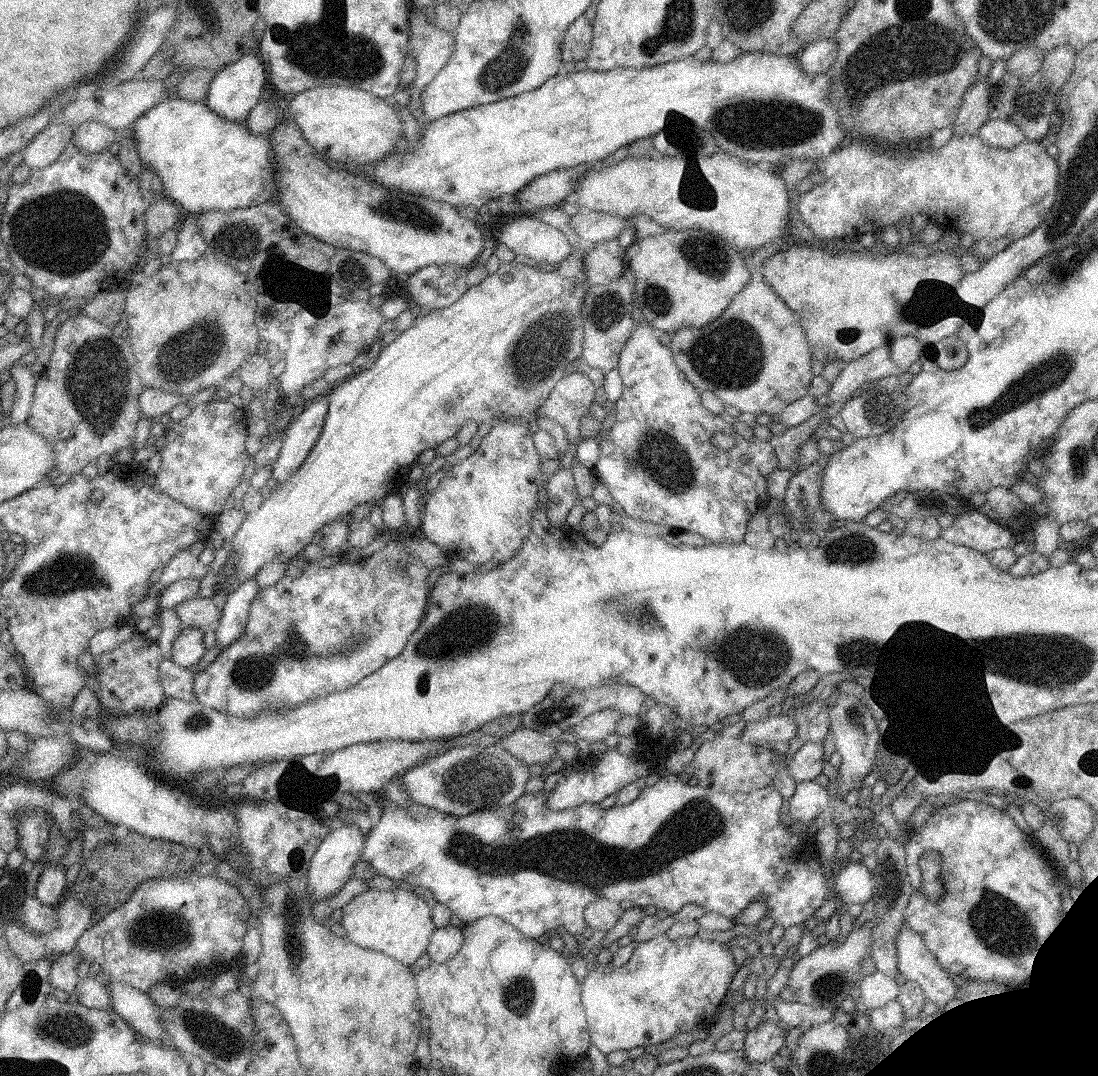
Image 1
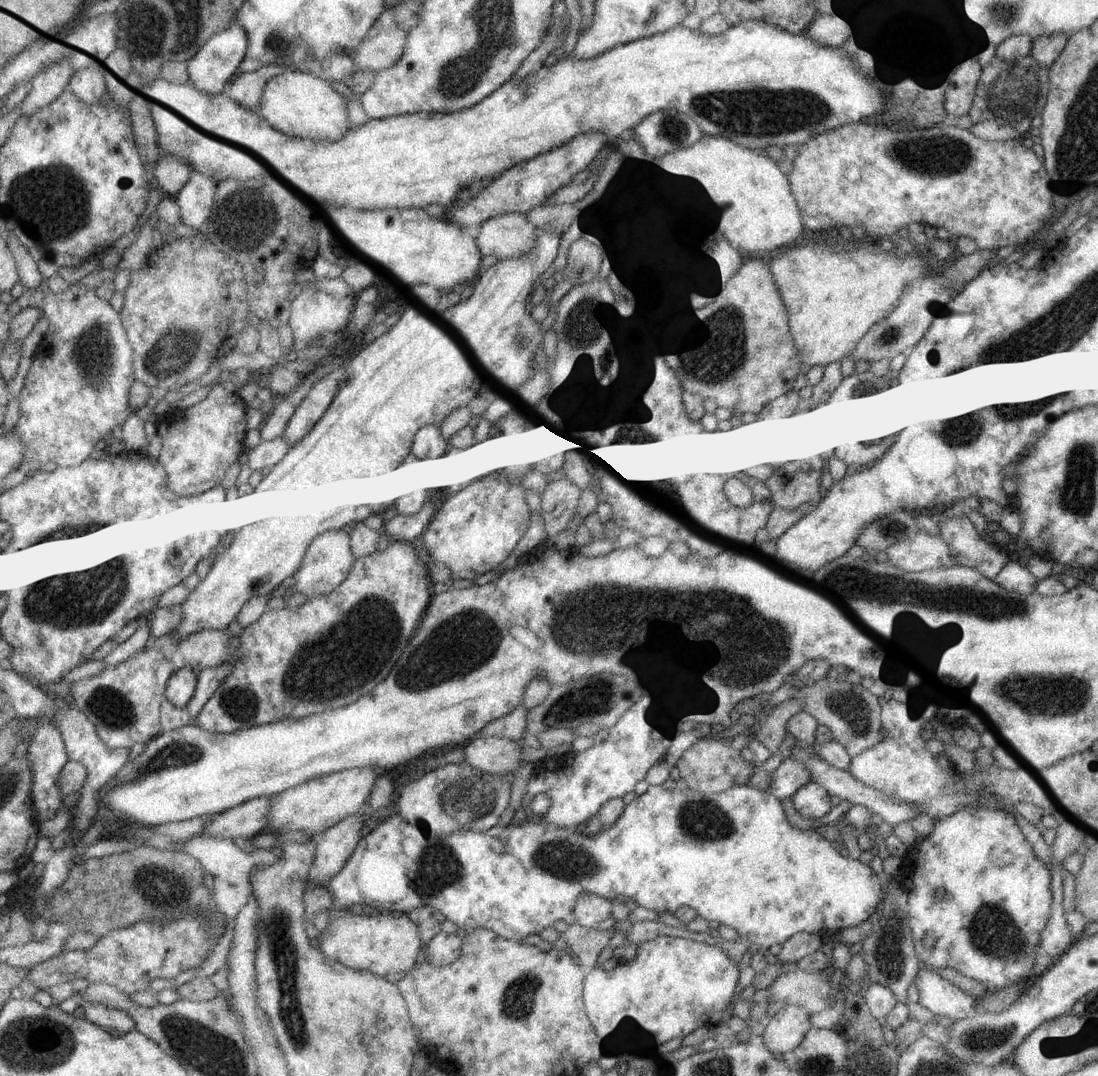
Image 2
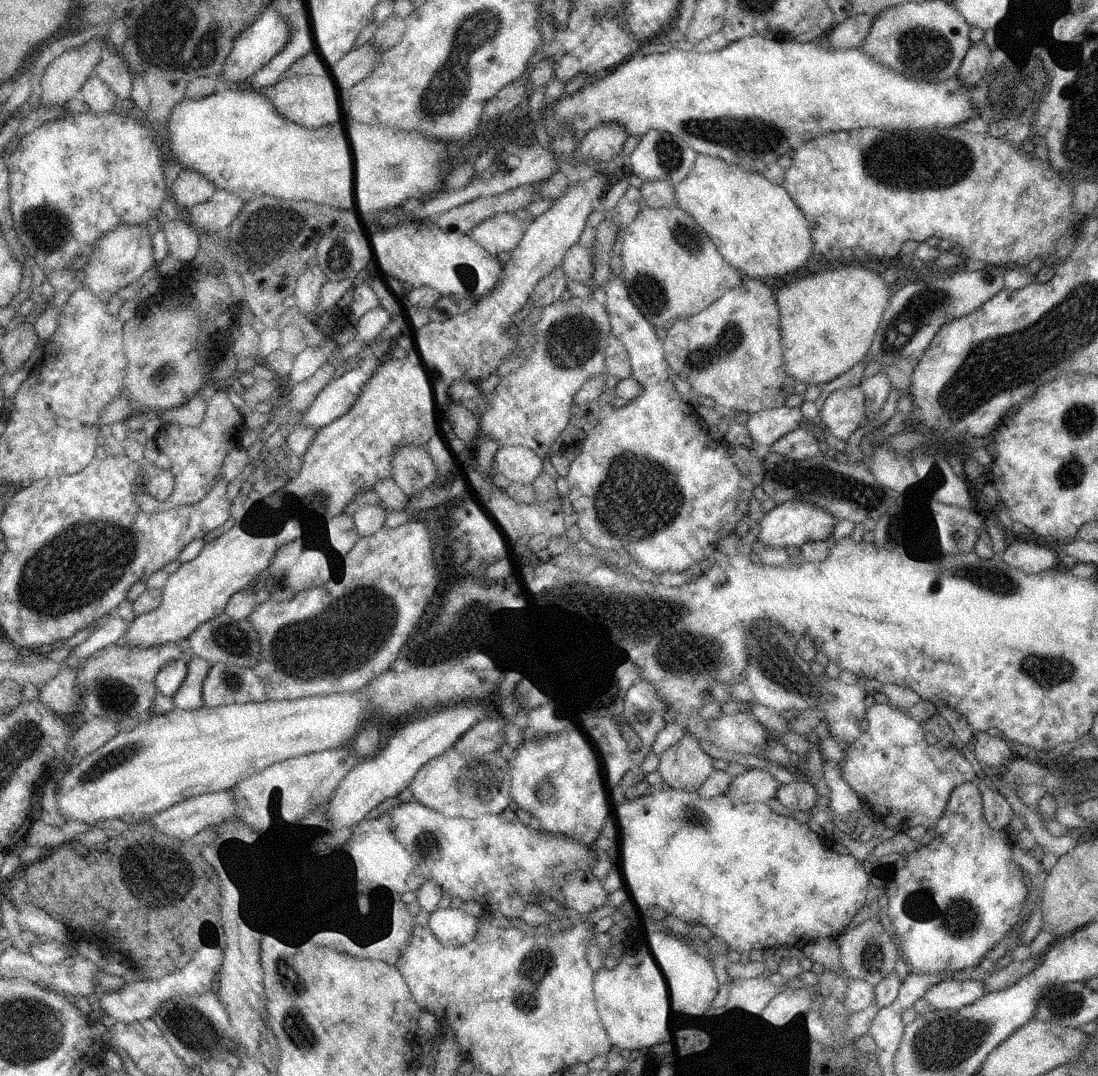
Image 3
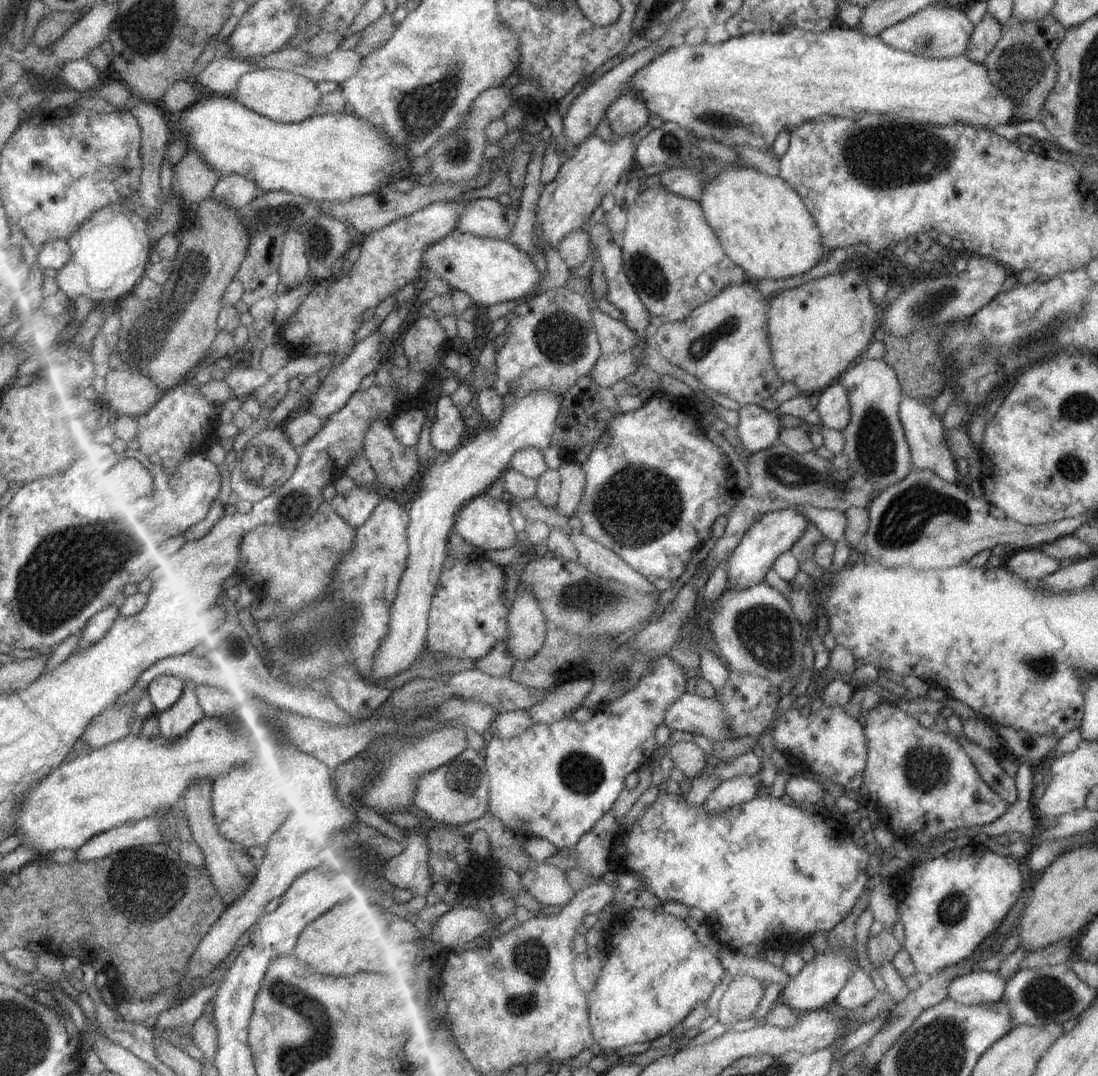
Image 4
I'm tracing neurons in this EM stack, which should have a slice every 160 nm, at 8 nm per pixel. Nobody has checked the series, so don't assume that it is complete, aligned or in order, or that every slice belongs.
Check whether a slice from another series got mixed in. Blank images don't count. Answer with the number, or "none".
none

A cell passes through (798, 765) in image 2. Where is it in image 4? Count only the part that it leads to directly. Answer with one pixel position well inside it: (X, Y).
(737, 790)

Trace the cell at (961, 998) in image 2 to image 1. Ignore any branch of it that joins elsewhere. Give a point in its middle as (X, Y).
(915, 960)

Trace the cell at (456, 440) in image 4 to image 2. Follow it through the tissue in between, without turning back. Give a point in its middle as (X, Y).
(427, 447)

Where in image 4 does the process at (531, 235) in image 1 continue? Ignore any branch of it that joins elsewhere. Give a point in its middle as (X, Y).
(487, 219)

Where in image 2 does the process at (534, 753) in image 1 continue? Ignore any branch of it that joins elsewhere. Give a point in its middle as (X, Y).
(496, 756)

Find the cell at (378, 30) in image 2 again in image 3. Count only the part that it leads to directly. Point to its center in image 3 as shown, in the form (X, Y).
(359, 62)

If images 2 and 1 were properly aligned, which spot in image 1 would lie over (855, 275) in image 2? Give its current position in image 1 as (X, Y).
(862, 289)

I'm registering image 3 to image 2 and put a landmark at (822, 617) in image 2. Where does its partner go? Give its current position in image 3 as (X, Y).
(801, 619)

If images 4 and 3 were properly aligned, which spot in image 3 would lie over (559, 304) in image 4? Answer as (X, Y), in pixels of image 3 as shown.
(554, 312)

